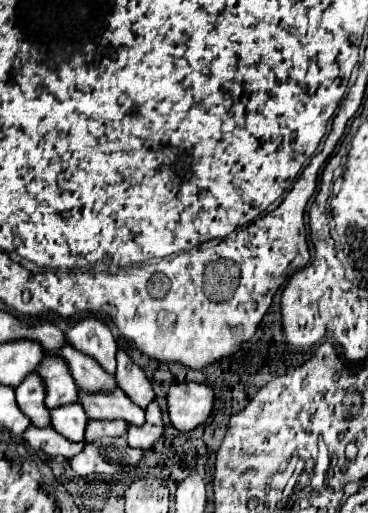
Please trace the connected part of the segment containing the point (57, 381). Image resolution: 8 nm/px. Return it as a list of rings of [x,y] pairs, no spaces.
[[[47,356],[37,374],[45,380],[45,386],[49,388],[49,396],[45,398],[45,404],[49,404],[49,408],[77,402],[79,388],[69,372],[67,362],[61,356]]]

